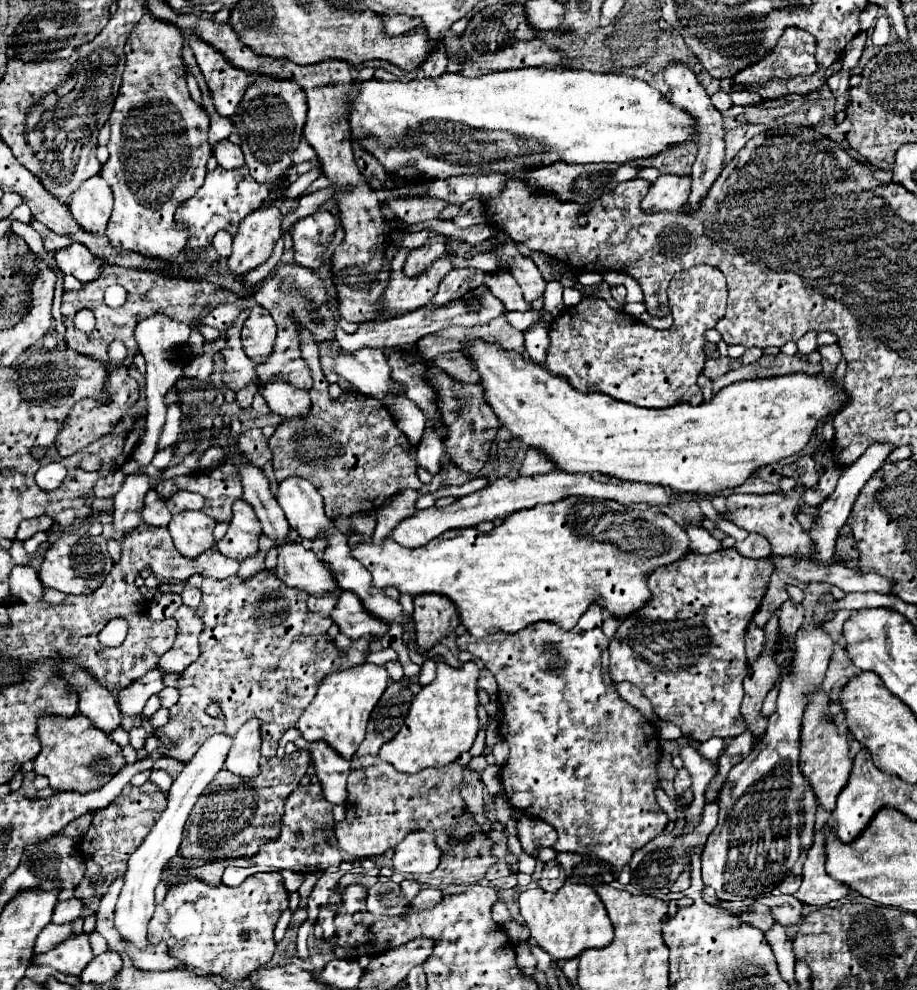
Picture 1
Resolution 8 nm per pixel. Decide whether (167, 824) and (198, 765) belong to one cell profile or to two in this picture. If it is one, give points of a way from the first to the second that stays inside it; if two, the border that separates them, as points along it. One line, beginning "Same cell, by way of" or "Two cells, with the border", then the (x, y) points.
Same cell, by way of (173, 809)

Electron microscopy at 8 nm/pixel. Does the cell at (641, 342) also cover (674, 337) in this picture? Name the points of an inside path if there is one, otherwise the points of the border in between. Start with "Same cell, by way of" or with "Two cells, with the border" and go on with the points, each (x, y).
Same cell, by way of (670, 341)

